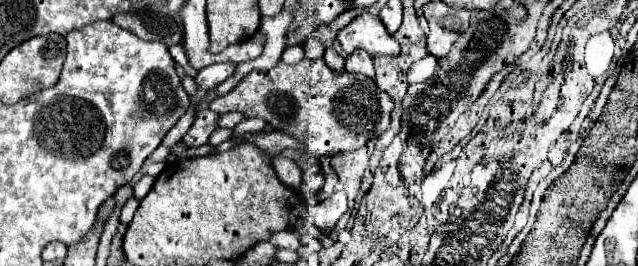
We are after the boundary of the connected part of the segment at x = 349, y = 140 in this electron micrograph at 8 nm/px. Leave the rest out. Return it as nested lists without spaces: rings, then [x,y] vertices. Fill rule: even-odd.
[[[304,58],[294,66],[278,62],[266,72],[252,70],[226,96],[214,98],[208,108],[214,112],[242,112],[246,118],[258,116],[272,130],[300,140],[306,156],[334,158],[338,152],[354,152],[370,138],[382,136],[390,126],[394,102],[364,74],[336,72],[324,58]]]

